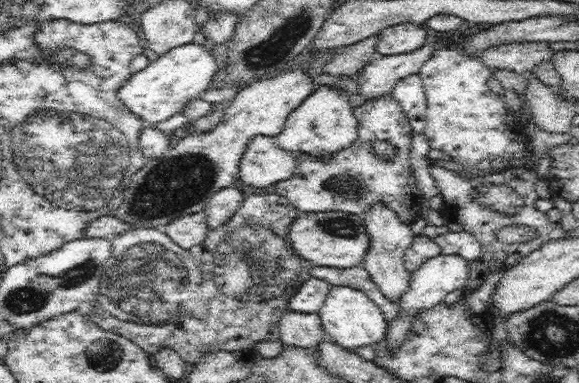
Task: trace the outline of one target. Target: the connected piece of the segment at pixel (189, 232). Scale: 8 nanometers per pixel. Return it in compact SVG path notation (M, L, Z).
M203 212L193 213L175 219L165 225L164 231L180 247L189 250L204 243L209 232L206 216Z

